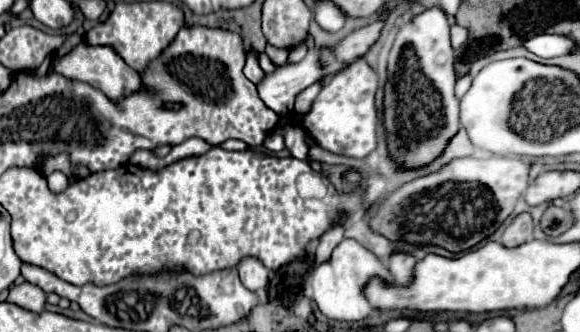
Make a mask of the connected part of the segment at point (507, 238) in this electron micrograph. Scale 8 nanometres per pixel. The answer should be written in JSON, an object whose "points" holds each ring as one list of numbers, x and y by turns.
{"points":[[520,214,504,230,502,244,508,248,514,248,514,246,520,246,528,240,532,240,532,218,530,218,530,214]]}

